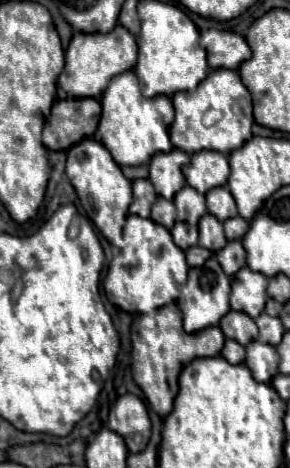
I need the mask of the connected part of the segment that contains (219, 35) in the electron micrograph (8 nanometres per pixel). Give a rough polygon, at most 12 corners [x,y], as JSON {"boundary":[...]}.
{"boundary":[[201,33],[213,69],[237,69],[251,49],[243,35]]}

